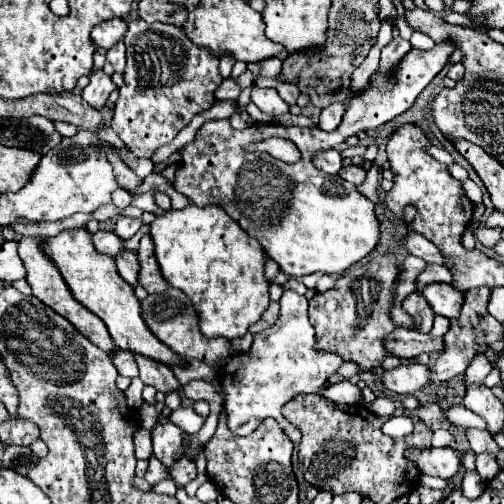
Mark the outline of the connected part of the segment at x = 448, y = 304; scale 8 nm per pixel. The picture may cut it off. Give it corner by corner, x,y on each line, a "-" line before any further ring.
431,283
425,287
425,299
437,315
457,319
461,313
465,295
449,283

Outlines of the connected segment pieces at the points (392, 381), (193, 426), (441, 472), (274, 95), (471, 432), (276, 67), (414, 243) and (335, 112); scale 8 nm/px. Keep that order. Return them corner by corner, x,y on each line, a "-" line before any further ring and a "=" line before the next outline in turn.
421,363
399,365
397,369
383,373
383,385
397,395
399,393
411,395
421,391
429,383
429,373
431,373
429,365
421,365
=
183,406
175,409
169,419
190,435
196,434
205,422
205,418
198,415
193,408
=
437,447
429,451
413,451
409,453
411,461
417,461
417,467
421,473
435,475
435,477
455,477
463,465
461,465
461,451
451,447
=
255,87
251,91
251,101
267,115
271,117
279,117
283,113
289,111
289,105
279,97
279,93
275,89
259,89
=
467,429
467,437
471,443
471,449
475,453
491,453
491,455
499,455
501,447
495,443
495,439
487,433
487,431
479,431
479,429
=
271,57
265,61
257,61
257,63
249,63
247,69
255,75
255,77
277,77
281,71
281,59
279,57
=
409,233
403,241
405,249
415,255
425,259
427,263
437,263
437,265
447,265
447,257
441,253
441,249
437,245
433,245
431,241
427,241
425,237
421,237
419,233
=
331,103
329,107
325,107
321,111
321,119
319,119
319,127
325,131
331,131
333,127
337,127
343,119
345,113
345,105
343,103

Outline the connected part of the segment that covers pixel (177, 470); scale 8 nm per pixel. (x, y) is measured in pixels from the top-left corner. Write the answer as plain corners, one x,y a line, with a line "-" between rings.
183,455
177,465
173,465
169,469
169,473
173,475
173,479
179,483
179,485
187,485
189,481
193,481
197,477
197,465
193,459
189,459
187,455

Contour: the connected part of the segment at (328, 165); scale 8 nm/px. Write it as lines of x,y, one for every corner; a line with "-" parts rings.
329,149
325,153
317,153
317,159
315,159
315,165
321,167
321,171
325,173
333,173
337,175
343,167
343,157
337,149

